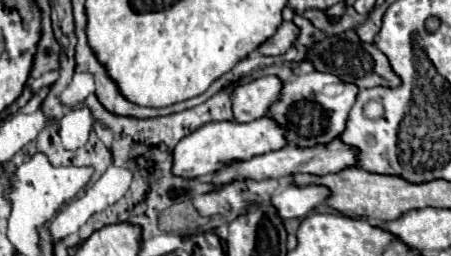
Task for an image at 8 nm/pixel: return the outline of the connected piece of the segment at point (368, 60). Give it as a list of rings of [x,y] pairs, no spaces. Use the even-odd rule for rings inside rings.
[[[345,30],[343,34],[335,36],[323,36],[315,44],[309,46],[307,58],[309,64],[317,72],[329,72],[339,76],[347,84],[355,84],[359,88],[373,88],[373,86],[399,86],[397,74],[391,74],[391,68],[387,66],[385,54],[375,46],[359,40],[355,30]],[[323,52],[323,54],[321,54]]]

